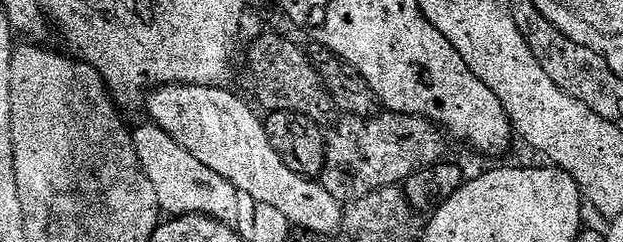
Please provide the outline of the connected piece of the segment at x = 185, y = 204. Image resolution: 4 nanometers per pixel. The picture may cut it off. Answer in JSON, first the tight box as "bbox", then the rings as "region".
{"bbox":[133,122,240,225],"region":[[[144,122],[139,129],[134,129],[133,143],[135,157],[143,167],[143,173],[149,178],[157,194],[157,202],[164,213],[176,216],[212,216],[222,224],[234,225],[239,216],[240,192],[232,184],[226,183],[221,174],[213,174],[209,166],[201,166],[189,150],[185,150],[165,130],[150,122]]]}

